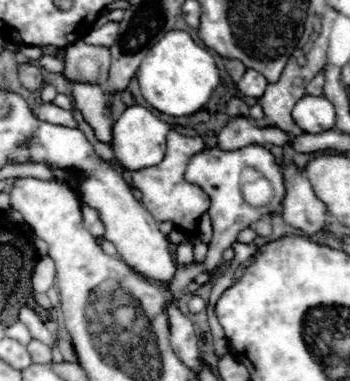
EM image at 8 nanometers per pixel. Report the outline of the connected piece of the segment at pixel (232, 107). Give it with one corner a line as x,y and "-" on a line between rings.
231,98
227,102
227,114
231,118
237,118
237,116
249,116
249,106
241,100
241,98

